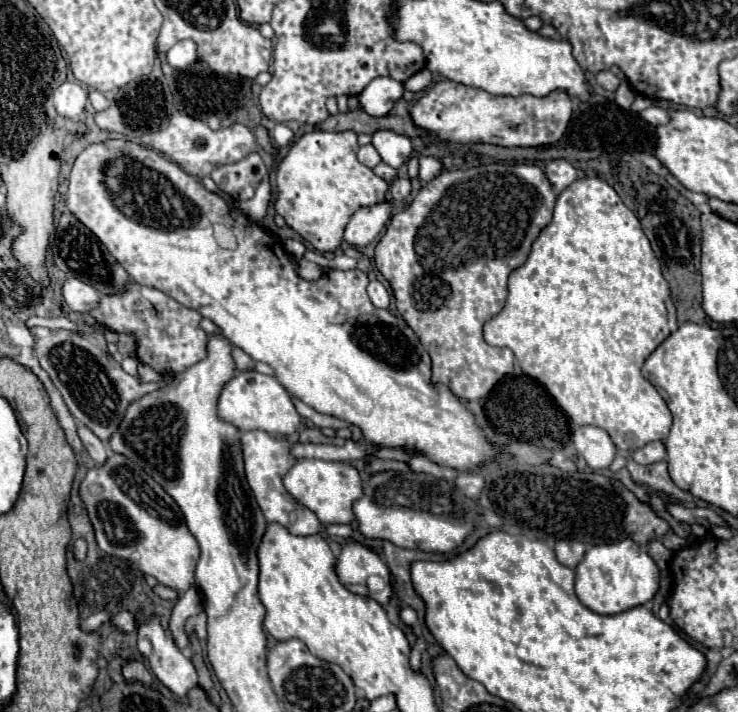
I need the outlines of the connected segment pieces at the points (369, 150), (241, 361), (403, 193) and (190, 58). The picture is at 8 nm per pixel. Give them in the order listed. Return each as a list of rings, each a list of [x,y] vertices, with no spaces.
[[[365,145],[365,147],[359,149],[359,161],[361,161],[363,165],[377,165],[377,163],[381,161],[381,157],[379,157],[379,153],[375,151],[373,145]]]
[[[235,347],[233,349],[233,359],[235,359],[235,363],[237,363],[237,369],[239,371],[251,371],[253,369],[253,359],[249,357],[249,355],[245,355],[239,347]]]
[[[395,179],[389,185],[389,191],[391,191],[391,199],[399,203],[399,201],[407,199],[407,195],[411,193],[411,181],[409,179]]]
[[[185,39],[185,41],[179,41],[177,45],[173,45],[167,51],[167,61],[169,61],[169,65],[173,65],[177,69],[185,69],[191,63],[195,63],[197,61],[197,45],[195,45],[195,41]]]

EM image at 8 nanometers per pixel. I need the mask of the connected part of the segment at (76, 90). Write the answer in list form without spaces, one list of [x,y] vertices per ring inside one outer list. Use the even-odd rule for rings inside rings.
[[[65,81],[61,83],[55,93],[55,109],[63,115],[63,117],[71,117],[71,119],[79,119],[85,111],[85,103],[87,103],[87,91],[85,87],[81,87],[79,83],[71,83]]]

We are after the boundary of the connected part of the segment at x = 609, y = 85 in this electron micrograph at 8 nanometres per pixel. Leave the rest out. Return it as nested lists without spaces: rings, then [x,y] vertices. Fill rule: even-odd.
[[[599,71],[595,79],[597,79],[597,83],[599,83],[605,91],[611,91],[611,93],[613,93],[613,91],[619,87],[619,83],[621,83],[621,79],[619,79],[615,73],[611,73],[611,71]]]

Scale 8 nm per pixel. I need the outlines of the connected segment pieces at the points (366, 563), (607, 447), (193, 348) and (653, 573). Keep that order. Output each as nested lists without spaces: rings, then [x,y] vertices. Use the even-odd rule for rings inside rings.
[[[347,543],[341,549],[341,555],[337,559],[337,575],[339,581],[355,595],[363,595],[363,597],[371,597],[381,605],[387,605],[391,595],[393,595],[393,587],[391,587],[391,573],[387,569],[387,565],[379,559],[377,553],[373,553],[371,549],[359,545],[359,543]],[[369,577],[381,577],[383,579],[383,589],[381,591],[371,591],[367,587]]]
[[[593,425],[575,427],[571,431],[571,443],[575,445],[577,453],[587,461],[587,465],[593,469],[609,467],[617,455],[617,447],[613,445],[609,433],[605,433],[605,429],[601,427]]]
[[[129,283],[127,291],[121,297],[101,297],[101,305],[97,309],[93,309],[93,313],[89,313],[97,323],[105,325],[107,329],[117,329],[117,331],[133,331],[137,337],[137,357],[141,363],[153,367],[157,373],[183,373],[185,369],[189,369],[191,365],[195,365],[197,361],[201,361],[205,357],[205,341],[207,335],[201,329],[199,321],[201,315],[195,309],[187,309],[179,303],[175,303],[173,299],[169,299],[167,295],[163,295],[157,289],[151,287],[143,287],[137,283]],[[143,299],[151,299],[147,305]],[[171,303],[171,309],[169,309]],[[155,311],[159,313],[157,323],[153,325],[147,319],[147,313]]]
[[[623,539],[613,545],[591,547],[577,565],[575,593],[585,607],[601,615],[615,615],[637,605],[645,605],[659,589],[659,567],[649,557],[647,549],[633,539]]]

